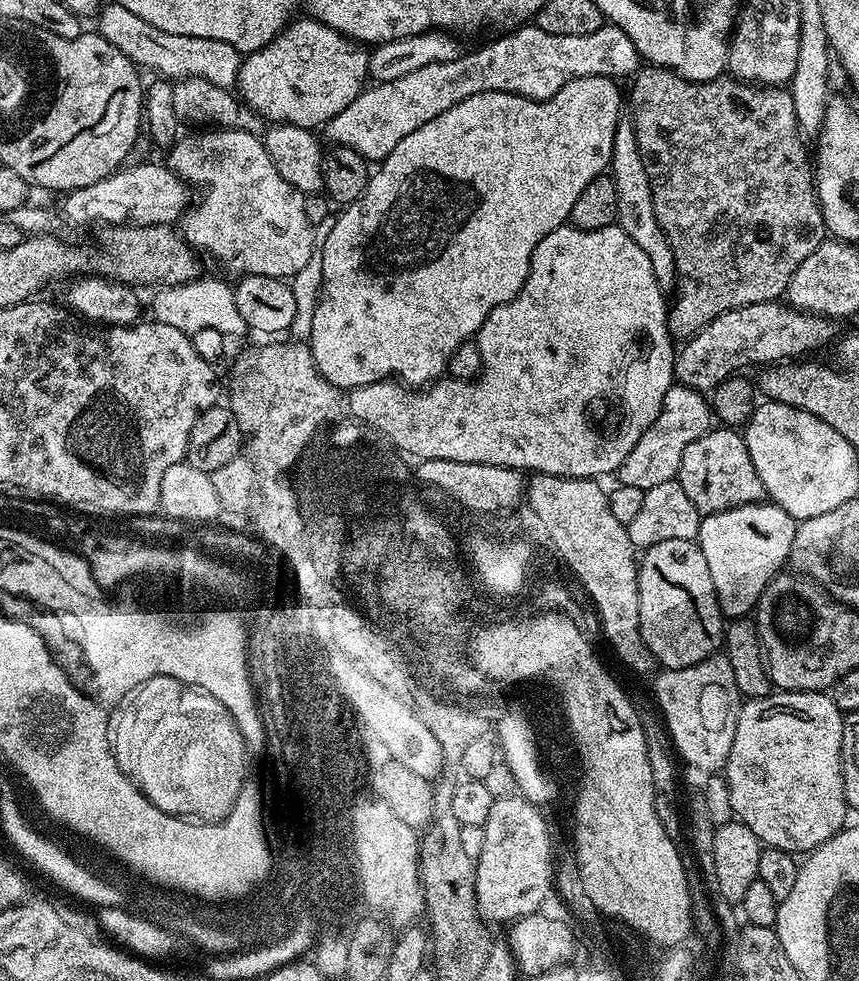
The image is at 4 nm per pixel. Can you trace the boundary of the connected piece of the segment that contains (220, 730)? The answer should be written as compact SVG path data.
M169 676L148 679L124 703L112 730L113 756L124 776L163 813L203 823L224 820L246 783L248 751L226 706Z

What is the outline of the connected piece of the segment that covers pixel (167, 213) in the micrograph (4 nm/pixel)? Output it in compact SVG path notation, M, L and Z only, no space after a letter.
M136 164L133 168L121 167L112 175L102 178L102 182L94 182L90 186L75 188L63 197L62 215L69 225L96 224L95 226L111 226L114 224L167 224L179 221L189 207L189 185L181 180L171 168L160 164Z

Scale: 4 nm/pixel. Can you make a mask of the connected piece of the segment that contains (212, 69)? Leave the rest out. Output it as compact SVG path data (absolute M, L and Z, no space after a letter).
M146 26L146 34L142 34L142 44L144 52L140 52L140 60L136 66L146 70L150 68L165 79L200 77L227 89L231 89L239 81L243 57L237 48L229 43L218 42L217 39L168 34L164 30Z

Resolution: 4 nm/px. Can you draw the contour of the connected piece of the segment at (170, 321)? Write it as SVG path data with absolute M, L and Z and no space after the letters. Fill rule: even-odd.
M197 278L189 284L164 286L152 300L152 312L157 321L166 326L174 326L174 330L182 330L189 334L198 330L218 330L226 338L240 336L249 331L246 322L235 302L233 285L224 280L203 280Z

